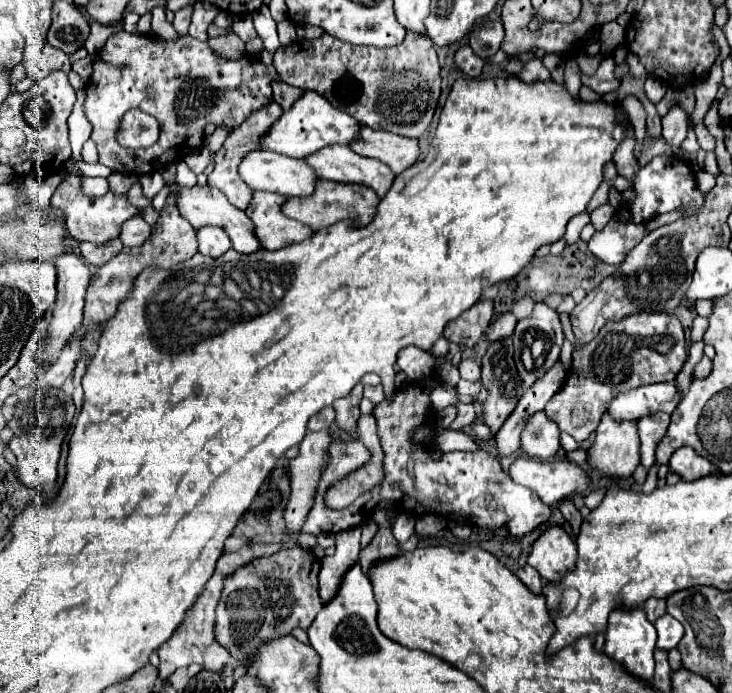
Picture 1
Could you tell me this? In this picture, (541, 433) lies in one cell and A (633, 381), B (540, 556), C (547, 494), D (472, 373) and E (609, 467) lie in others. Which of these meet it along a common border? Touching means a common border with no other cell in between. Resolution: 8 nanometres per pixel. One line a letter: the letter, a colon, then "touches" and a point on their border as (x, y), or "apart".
A: touches (552, 420)
B: apart
C: touches (537, 458)
D: apart
E: apart

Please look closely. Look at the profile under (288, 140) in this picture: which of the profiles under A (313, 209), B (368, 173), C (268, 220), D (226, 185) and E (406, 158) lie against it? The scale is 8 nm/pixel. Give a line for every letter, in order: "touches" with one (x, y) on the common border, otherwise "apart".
A: apart
B: touches (325, 146)
C: apart
D: touches (266, 130)
E: touches (357, 134)

